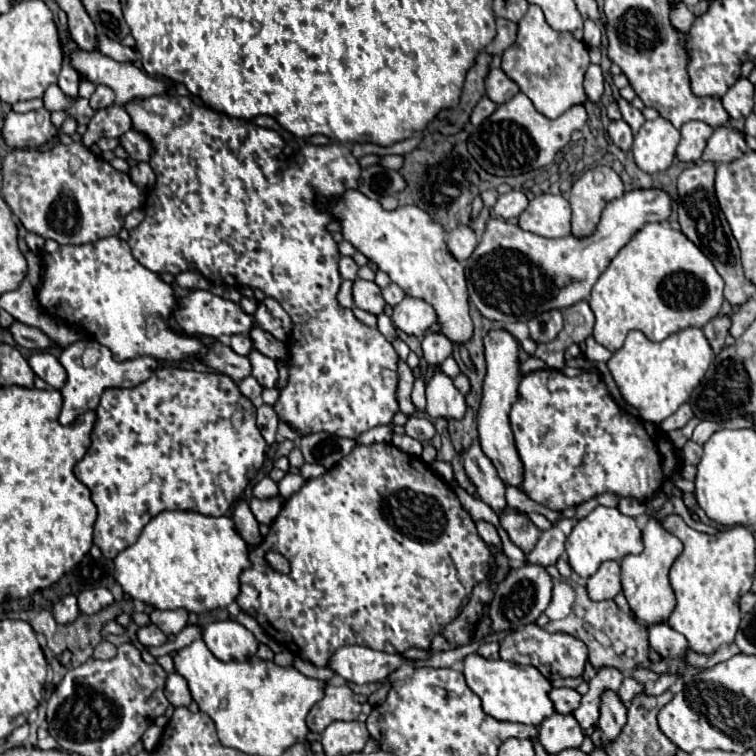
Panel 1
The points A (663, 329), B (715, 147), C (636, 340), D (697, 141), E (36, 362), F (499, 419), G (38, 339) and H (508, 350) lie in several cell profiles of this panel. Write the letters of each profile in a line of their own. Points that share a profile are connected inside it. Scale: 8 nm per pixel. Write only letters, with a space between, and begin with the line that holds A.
A
B
C
D
E
F H
G

